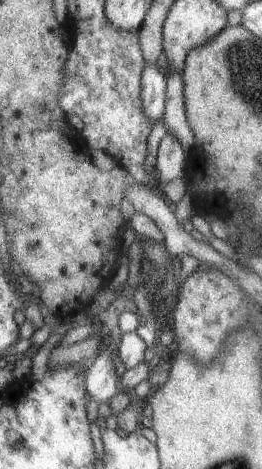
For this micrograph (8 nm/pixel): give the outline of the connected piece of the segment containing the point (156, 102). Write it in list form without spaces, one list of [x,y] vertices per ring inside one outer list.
[[[146,62],[142,82],[143,110],[145,116],[157,124],[166,112],[167,72]]]

